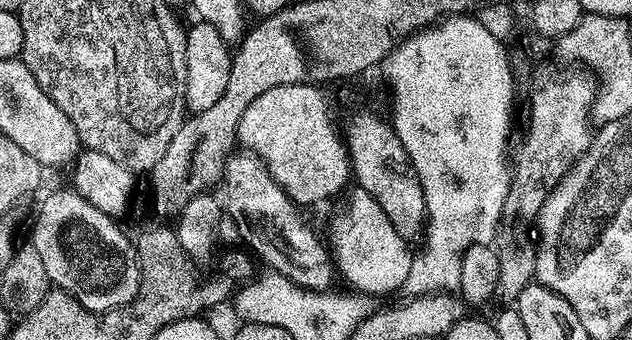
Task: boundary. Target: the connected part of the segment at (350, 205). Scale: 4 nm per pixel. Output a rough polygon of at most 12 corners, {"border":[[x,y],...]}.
{"border":[[359,188],[333,212],[335,269],[365,296],[392,294],[413,251]]}

